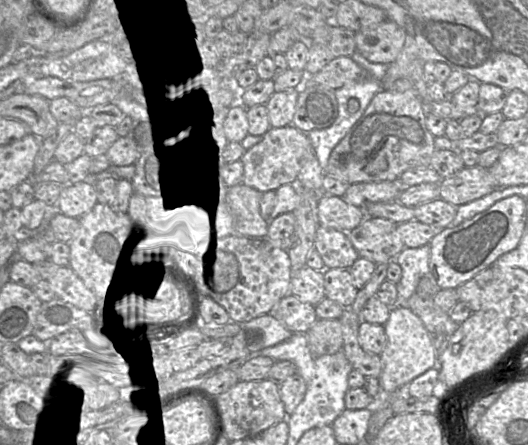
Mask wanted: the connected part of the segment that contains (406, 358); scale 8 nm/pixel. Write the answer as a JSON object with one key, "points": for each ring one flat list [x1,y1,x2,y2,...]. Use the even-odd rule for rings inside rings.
{"points":[[394,306,389,308,391,309,390,316,384,324,387,344,379,355,382,369,378,379,382,396,388,396,399,387,409,385,417,376,433,366,437,367,437,351,422,320,407,307]]}

